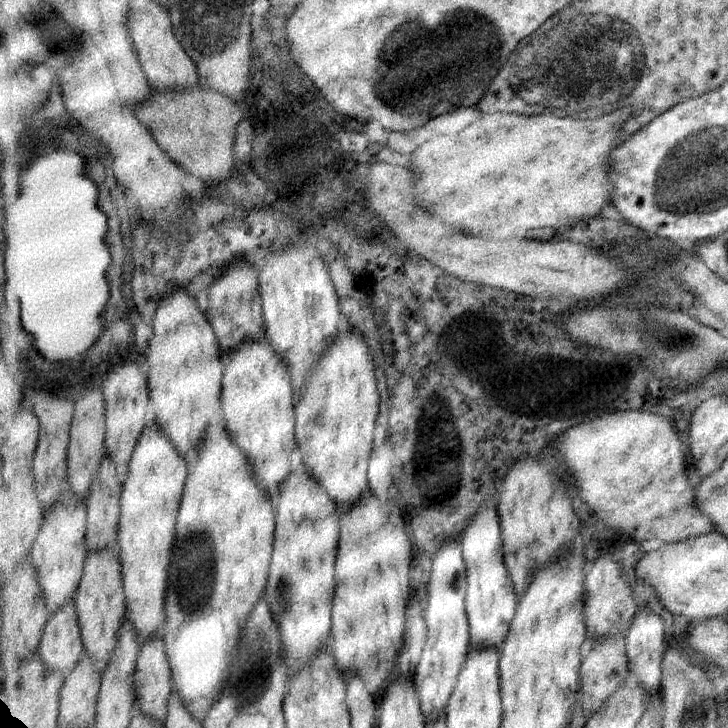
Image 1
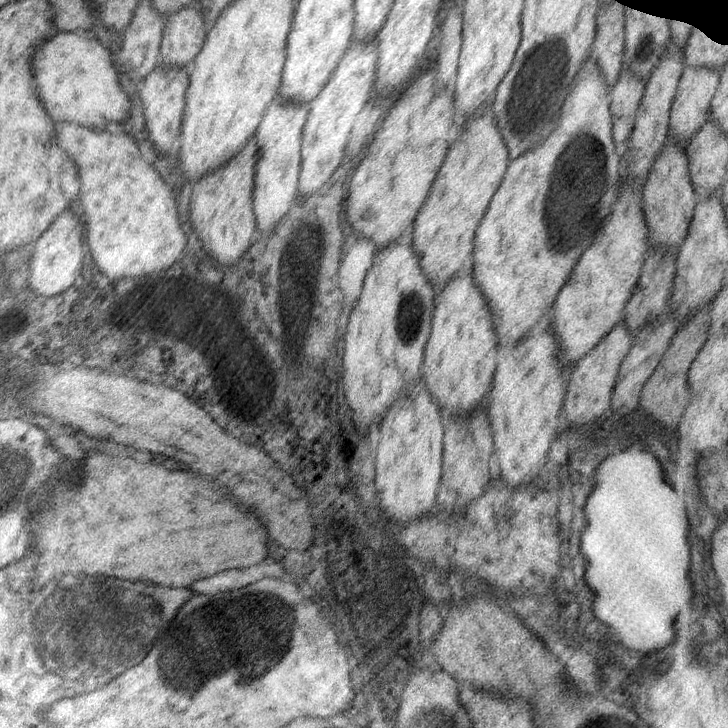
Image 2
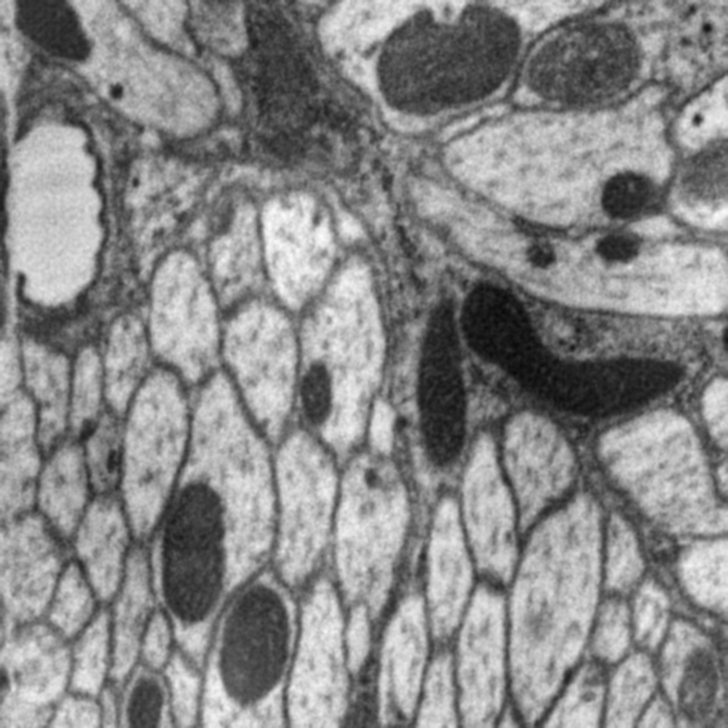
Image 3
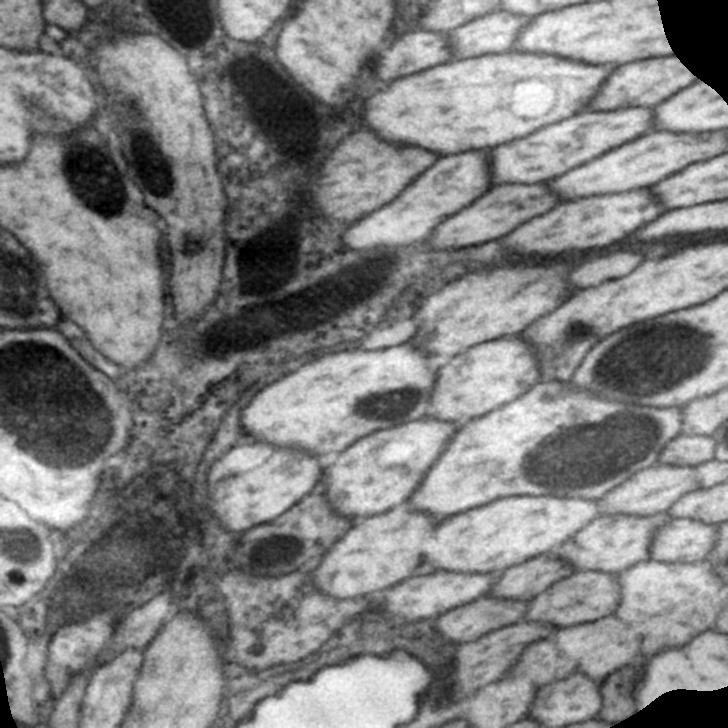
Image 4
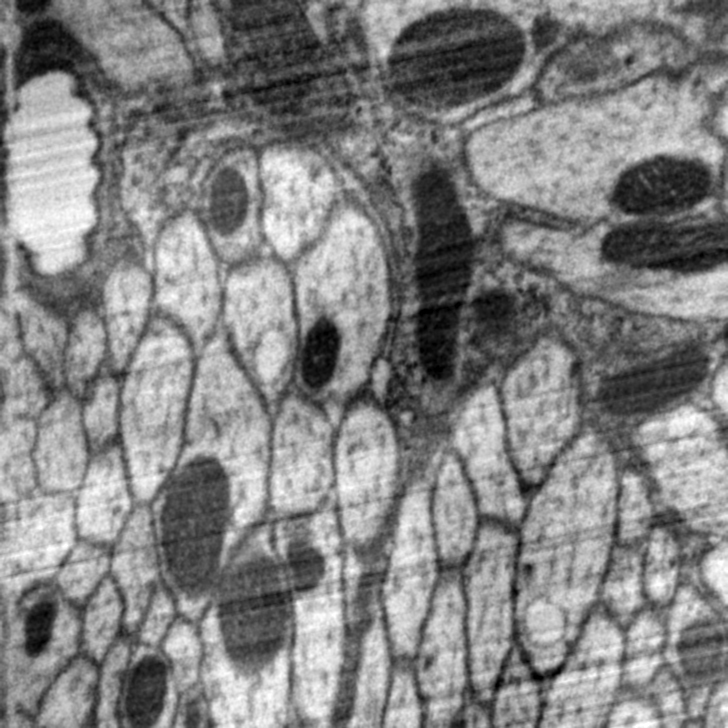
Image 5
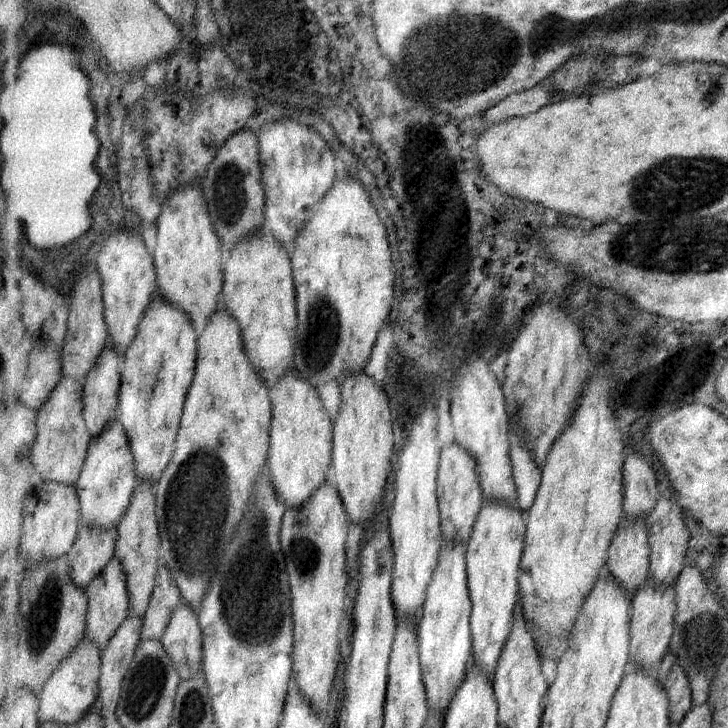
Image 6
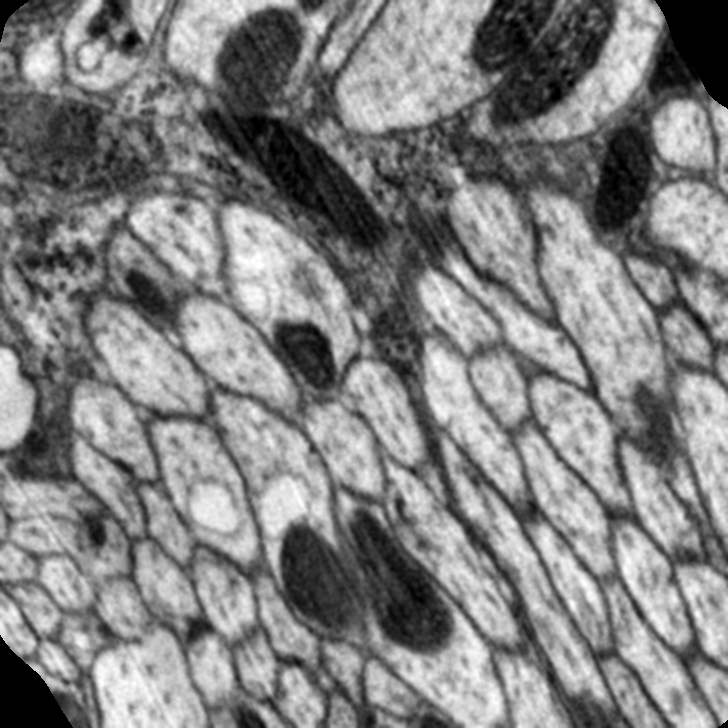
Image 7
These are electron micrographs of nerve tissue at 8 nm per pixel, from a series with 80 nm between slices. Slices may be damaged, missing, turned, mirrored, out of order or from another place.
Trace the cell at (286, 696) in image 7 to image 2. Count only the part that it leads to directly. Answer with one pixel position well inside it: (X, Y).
(690, 105)

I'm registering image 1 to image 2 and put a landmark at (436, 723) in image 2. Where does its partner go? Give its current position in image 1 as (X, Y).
(213, 29)

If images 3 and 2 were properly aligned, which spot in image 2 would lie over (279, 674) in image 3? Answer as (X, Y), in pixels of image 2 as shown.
(519, 67)

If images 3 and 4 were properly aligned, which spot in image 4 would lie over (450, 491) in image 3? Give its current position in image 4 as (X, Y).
(447, 235)

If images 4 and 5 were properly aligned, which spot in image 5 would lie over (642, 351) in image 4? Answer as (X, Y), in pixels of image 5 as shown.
(266, 625)

